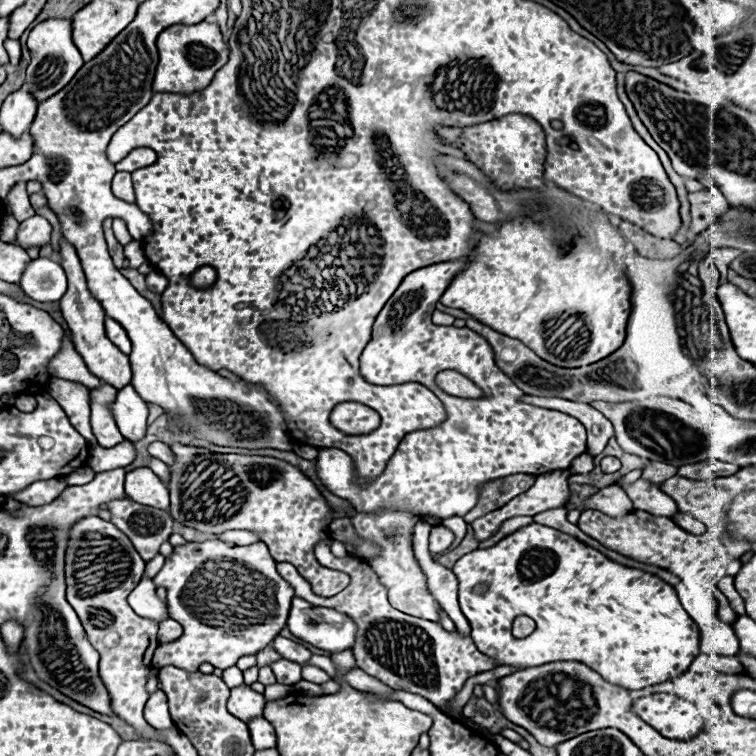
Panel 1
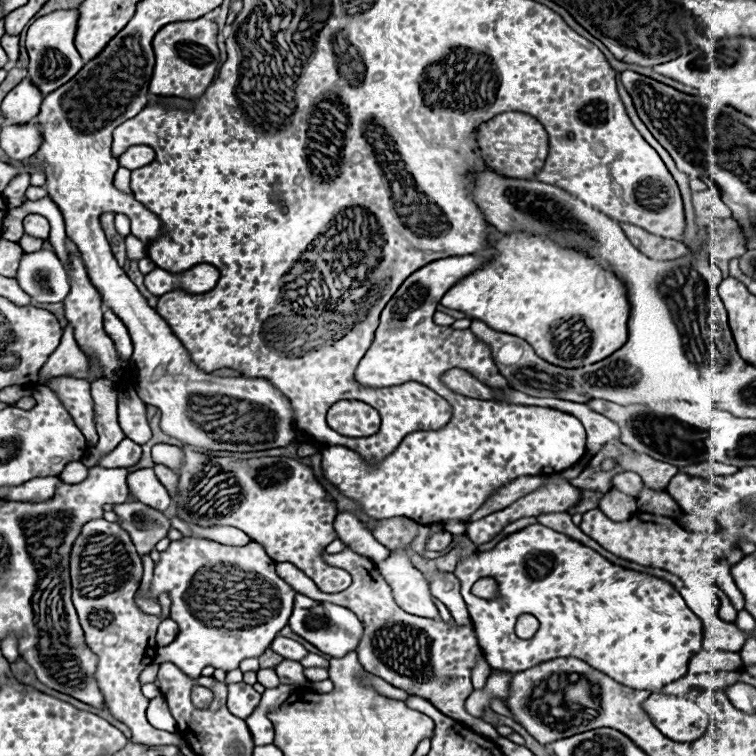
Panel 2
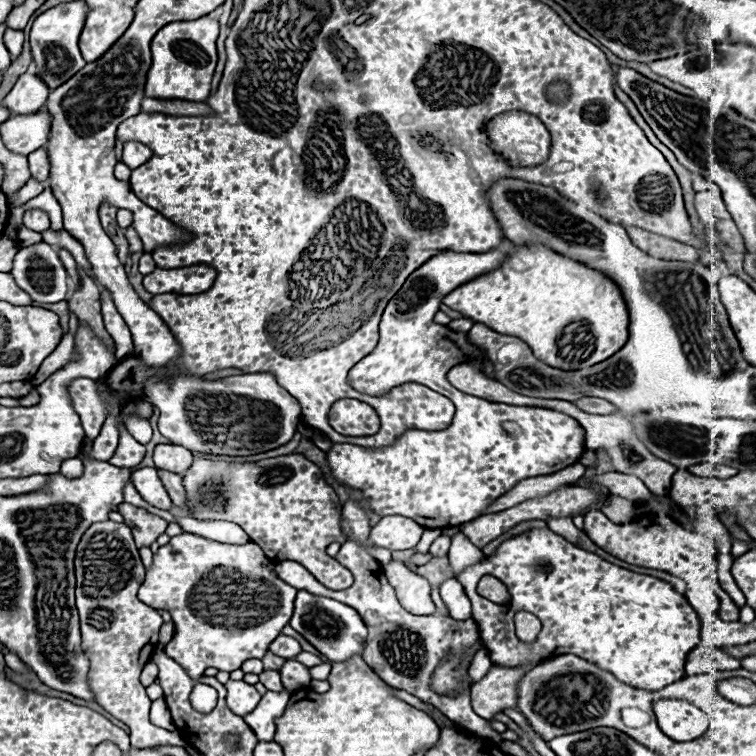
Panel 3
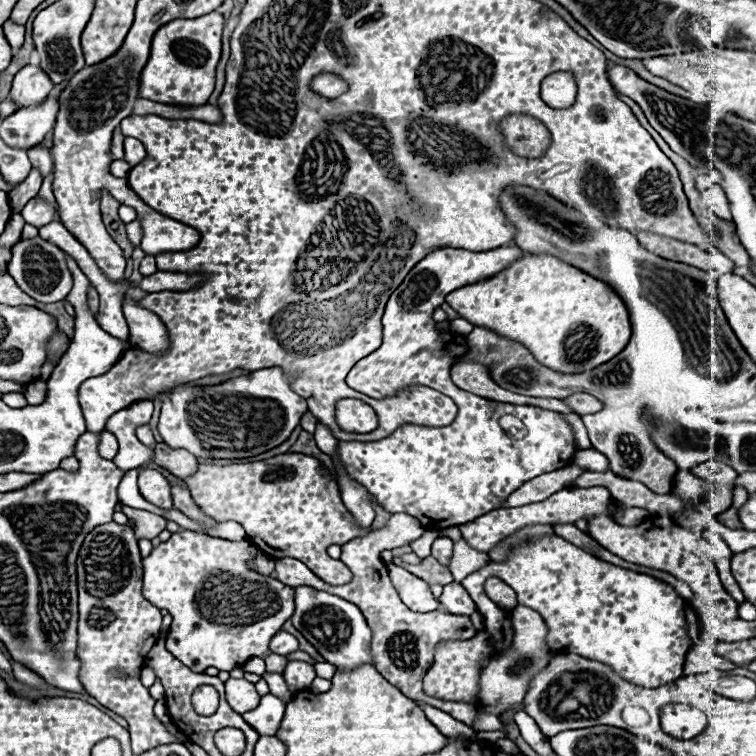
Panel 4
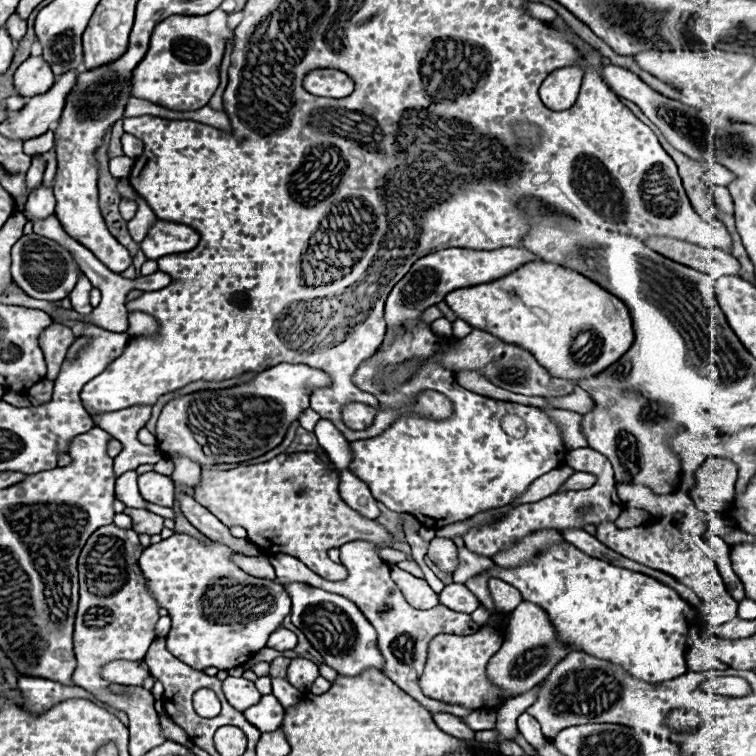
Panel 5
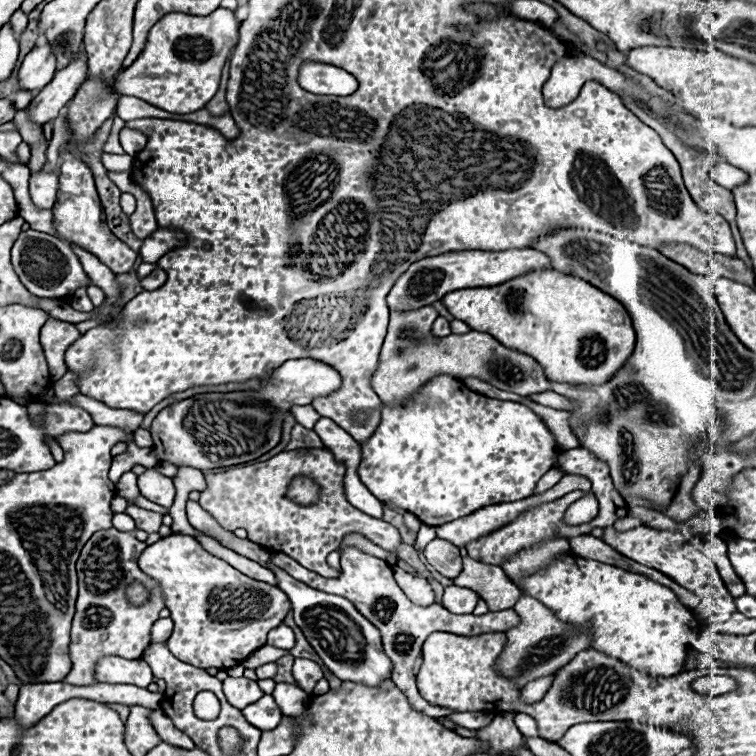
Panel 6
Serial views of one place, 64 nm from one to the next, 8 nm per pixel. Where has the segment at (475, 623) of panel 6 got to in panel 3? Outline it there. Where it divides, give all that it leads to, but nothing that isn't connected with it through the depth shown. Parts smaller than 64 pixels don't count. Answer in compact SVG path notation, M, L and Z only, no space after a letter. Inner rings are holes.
M390 516L382 518L376 526L372 526L370 544L388 550L406 550L418 544L422 532L424 528L418 526L414 520L402 516ZM344 542L338 556L334 556L344 568L348 568L354 576L354 584L346 590L326 590L322 584L318 584L314 580L314 576L310 572L306 572L302 566L298 566L296 562L284 560L276 564L276 574L290 586L294 586L296 590L306 590L310 594L316 596L326 596L326 598L334 598L342 604L352 606L362 620L368 626L368 638L364 644L364 662L392 688L398 690L406 690L410 694L414 694L416 698L430 702L432 706L436 706L444 716L448 716L452 722L460 724L462 728L478 734L478 736L486 736L492 738L494 742L500 742L500 734L490 726L488 720L478 718L472 712L470 706L470 686L462 688L460 692L454 694L438 694L432 690L432 674L438 668L438 664L442 662L442 658L446 658L448 654L468 654L468 648L472 648L476 644L476 624L474 620L454 620L450 616L414 616L410 612L406 612L398 598L394 588L388 584L386 576L382 574L382 566L366 552L366 548L358 546L356 542Z

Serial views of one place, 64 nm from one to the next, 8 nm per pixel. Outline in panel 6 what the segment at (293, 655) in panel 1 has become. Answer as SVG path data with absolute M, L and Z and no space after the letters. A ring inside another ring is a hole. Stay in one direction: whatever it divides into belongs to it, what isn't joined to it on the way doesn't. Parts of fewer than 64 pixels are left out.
M280 624L278 628L274 628L270 634L268 634L268 646L276 646L276 648L282 648L282 650L290 650L294 646L296 638L294 638L294 632Z

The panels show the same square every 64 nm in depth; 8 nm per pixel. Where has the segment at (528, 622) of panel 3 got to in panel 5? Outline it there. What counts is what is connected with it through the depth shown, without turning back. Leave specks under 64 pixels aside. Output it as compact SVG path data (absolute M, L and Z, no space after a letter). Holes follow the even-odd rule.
M490 578L487 587L494 600L494 608L498 612L510 612L516 606L512 610L512 616L508 622L506 640L486 666L486 676L488 676L490 684L494 684L498 690L502 690L508 700L508 698L516 698L516 696L528 692L532 686L536 686L554 668L554 664L558 660L562 660L566 654L572 652L572 646L556 640L554 626L548 620L548 614L540 606L522 602L522 596L514 586L510 586L498 578Z

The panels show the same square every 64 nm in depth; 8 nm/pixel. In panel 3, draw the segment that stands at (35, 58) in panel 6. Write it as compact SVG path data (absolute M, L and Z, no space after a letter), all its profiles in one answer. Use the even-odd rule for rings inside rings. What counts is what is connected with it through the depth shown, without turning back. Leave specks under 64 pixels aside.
M26 72L18 78L14 88L8 92L2 106L10 110L10 116L34 114L38 108L46 104L48 94L50 90L46 90L46 84L38 76Z

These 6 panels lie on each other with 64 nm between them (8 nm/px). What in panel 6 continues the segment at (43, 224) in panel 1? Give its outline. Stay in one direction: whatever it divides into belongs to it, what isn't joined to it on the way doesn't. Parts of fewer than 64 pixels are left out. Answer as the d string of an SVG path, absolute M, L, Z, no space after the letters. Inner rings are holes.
M58 170L56 172L38 172L30 176L30 198L38 210L52 210L58 190Z

